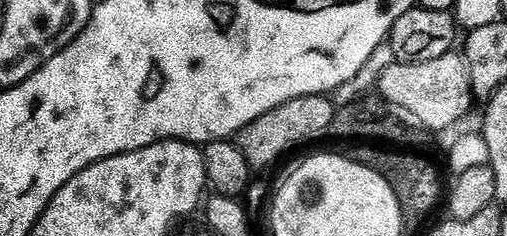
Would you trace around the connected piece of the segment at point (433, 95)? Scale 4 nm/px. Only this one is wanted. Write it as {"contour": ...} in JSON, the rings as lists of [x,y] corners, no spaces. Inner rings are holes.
{"contour":[[[462,53],[436,57],[436,61],[427,63],[395,61],[391,67],[384,69],[376,91],[383,95],[379,96],[391,108],[401,109],[407,116],[415,115],[419,119],[417,122],[430,131],[446,131],[449,127],[456,126],[469,113],[470,106],[476,103],[474,85],[470,80],[470,66]]]}

